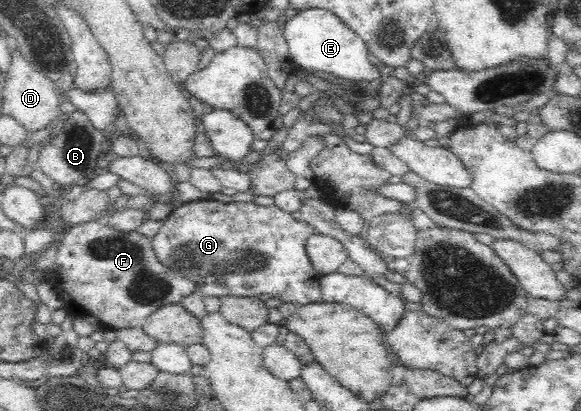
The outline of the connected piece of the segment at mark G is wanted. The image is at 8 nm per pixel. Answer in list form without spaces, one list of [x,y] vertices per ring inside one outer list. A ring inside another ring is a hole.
[[[206,198],[201,201],[192,201],[190,204],[184,203],[182,207],[172,211],[166,219],[164,219],[164,226],[157,232],[156,236],[152,238],[152,249],[161,264],[168,267],[169,270],[180,277],[190,280],[197,286],[197,290],[202,292],[204,297],[218,297],[222,299],[224,296],[238,296],[240,298],[258,298],[260,295],[267,295],[268,298],[278,298],[284,304],[296,304],[299,307],[310,305],[314,302],[320,302],[321,289],[320,289],[320,276],[308,257],[308,239],[318,234],[307,222],[300,219],[294,219],[291,213],[284,212],[276,208],[274,205],[260,206],[255,203],[243,201],[224,203],[222,201],[215,201],[212,198]]]

